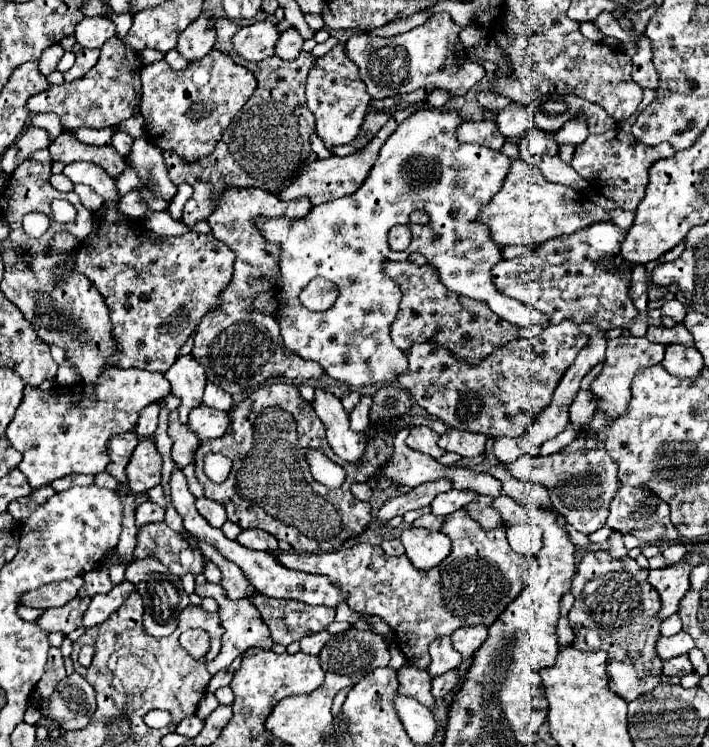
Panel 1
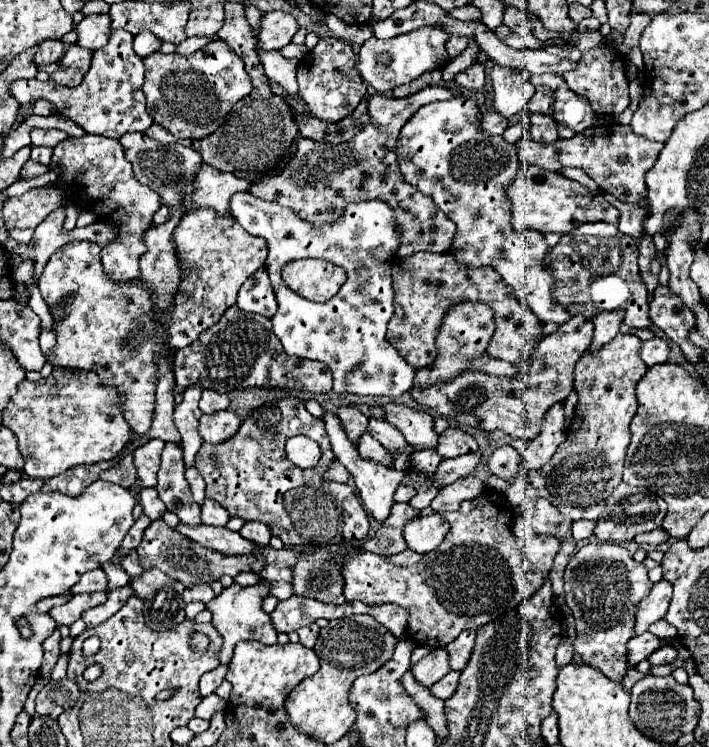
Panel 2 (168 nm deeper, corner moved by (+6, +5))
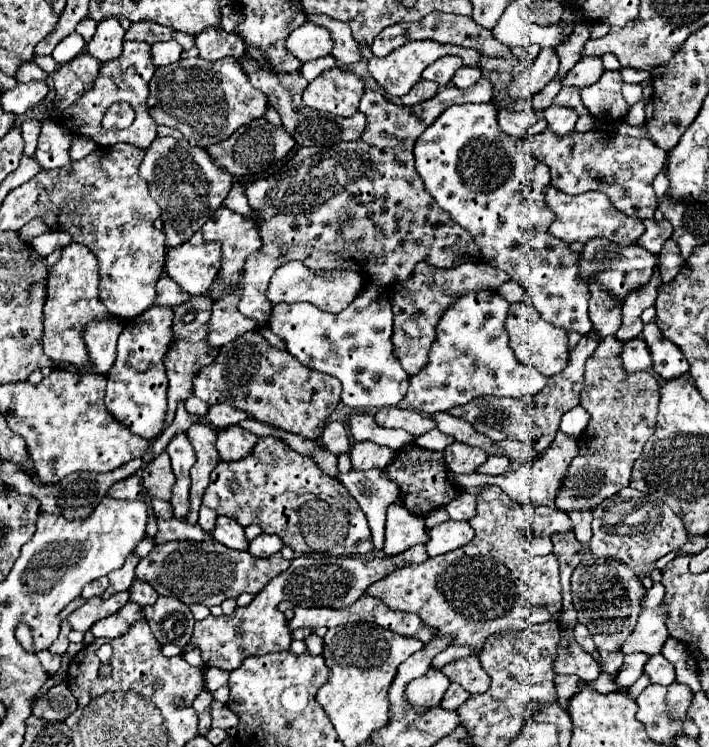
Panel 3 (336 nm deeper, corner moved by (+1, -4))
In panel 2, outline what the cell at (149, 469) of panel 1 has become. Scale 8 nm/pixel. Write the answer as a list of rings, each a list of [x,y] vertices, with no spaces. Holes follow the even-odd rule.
[[[151,439],[149,443],[145,443],[133,451],[137,479],[141,481],[143,487],[157,485],[157,471],[159,471],[159,459],[161,459],[163,447],[165,447],[165,441]]]

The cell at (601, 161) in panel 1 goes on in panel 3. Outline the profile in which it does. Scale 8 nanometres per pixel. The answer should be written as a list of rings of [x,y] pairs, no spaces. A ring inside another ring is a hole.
[[[546,128],[544,132],[532,136],[528,140],[532,154],[544,162],[550,168],[550,176],[552,176],[552,186],[566,192],[566,194],[584,194],[590,190],[598,190],[604,192],[610,202],[614,204],[614,208],[618,208],[620,212],[634,216],[634,218],[654,218],[656,206],[658,206],[658,198],[654,194],[652,182],[656,178],[656,174],[662,170],[664,162],[666,162],[666,152],[662,148],[658,148],[652,140],[646,138],[632,138],[632,136],[606,136],[598,130],[592,132],[570,132],[566,136],[554,136],[554,132],[550,132],[550,128]]]

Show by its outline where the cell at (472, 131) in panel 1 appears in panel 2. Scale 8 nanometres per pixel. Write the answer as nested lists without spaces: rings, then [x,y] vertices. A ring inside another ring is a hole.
[[[489,111],[481,117],[481,131],[487,131],[487,135],[501,135],[507,129],[507,125],[509,121],[497,111]]]

